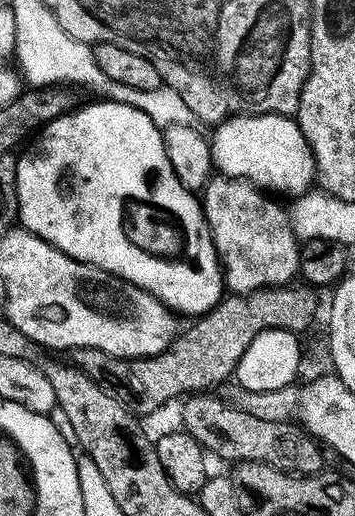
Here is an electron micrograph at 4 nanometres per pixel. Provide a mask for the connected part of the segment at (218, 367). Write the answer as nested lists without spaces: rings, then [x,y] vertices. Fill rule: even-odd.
[[[289,283],[244,296],[228,295],[212,312],[203,314],[189,333],[181,332],[165,353],[153,357],[115,357],[110,351],[82,347],[71,350],[70,361],[94,379],[94,383],[119,397],[133,413],[152,413],[171,397],[183,398],[210,391],[214,385],[231,378],[246,347],[259,332],[284,328],[297,335],[303,334],[303,329],[310,328],[316,317],[315,292],[311,284]]]

